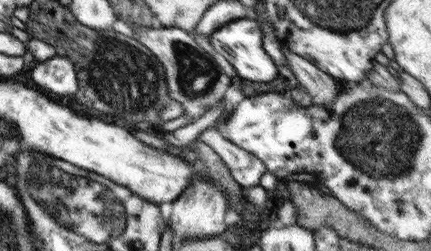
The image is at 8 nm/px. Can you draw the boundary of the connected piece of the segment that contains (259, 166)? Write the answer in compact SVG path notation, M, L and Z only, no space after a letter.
M208 127L199 134L199 139L220 156L228 166L232 177L243 187L254 187L260 183L260 177L267 171L267 167L258 157L238 147L223 137L214 127Z

